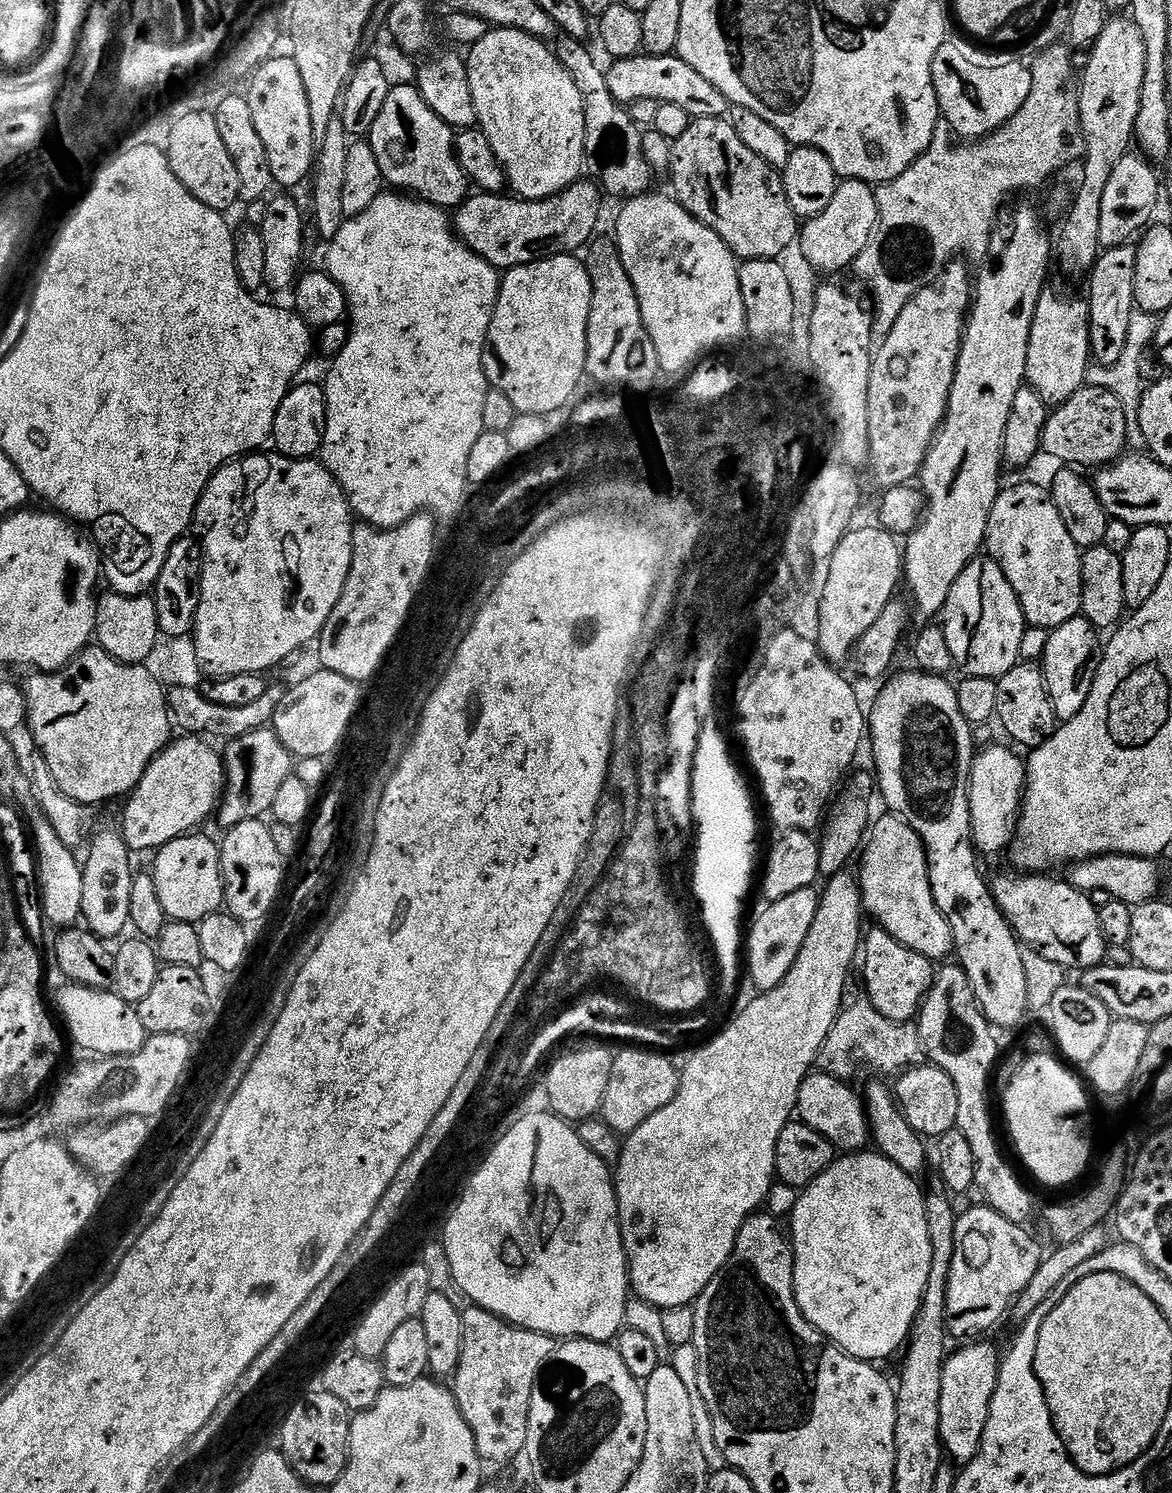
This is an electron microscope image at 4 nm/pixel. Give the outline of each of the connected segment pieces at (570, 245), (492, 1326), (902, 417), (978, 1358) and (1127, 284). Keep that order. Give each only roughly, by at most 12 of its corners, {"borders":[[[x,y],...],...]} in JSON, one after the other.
{"borders":[[[584,178],[545,200],[472,194],[464,245],[497,270],[579,253],[601,189]],[[463,1309],[450,1391],[481,1461],[525,1455],[558,1344]],[[961,262],[870,370],[870,469],[911,485],[948,413],[974,299]],[[968,1342],[944,1362],[940,1443],[963,1466],[984,1440],[1001,1353]],[[1131,243],[1101,251],[1088,280],[1091,359],[1113,368],[1136,308]]]}

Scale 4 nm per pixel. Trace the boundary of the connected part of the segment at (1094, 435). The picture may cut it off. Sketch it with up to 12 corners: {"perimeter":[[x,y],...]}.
{"perimeter":[[1083,386],[1049,411],[1043,455],[1099,470],[1125,455],[1122,402]]}

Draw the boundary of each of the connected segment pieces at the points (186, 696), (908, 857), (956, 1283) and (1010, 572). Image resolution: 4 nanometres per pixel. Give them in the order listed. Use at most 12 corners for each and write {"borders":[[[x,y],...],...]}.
{"borders":[[[169,687],[181,733],[227,742],[269,727],[285,689],[218,706],[199,687]],[[900,817],[871,825],[865,913],[933,962],[954,952],[928,854]],[[987,1206],[956,1218],[949,1337],[1009,1315],[1042,1259]],[[1005,487],[986,552],[1025,625],[1081,615],[1082,550],[1047,487]]]}

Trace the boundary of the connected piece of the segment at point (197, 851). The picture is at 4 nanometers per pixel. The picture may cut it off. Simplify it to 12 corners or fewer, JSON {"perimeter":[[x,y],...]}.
{"perimeter":[[180,836],[150,875],[169,921],[225,907],[220,844]]}

